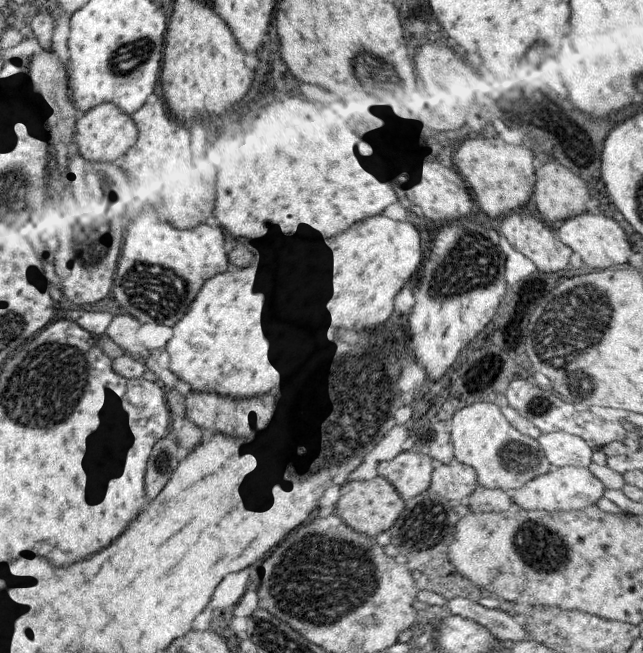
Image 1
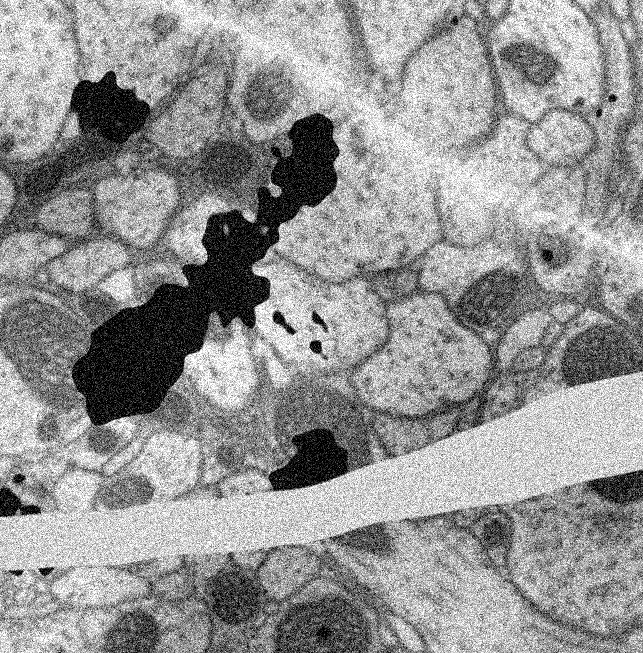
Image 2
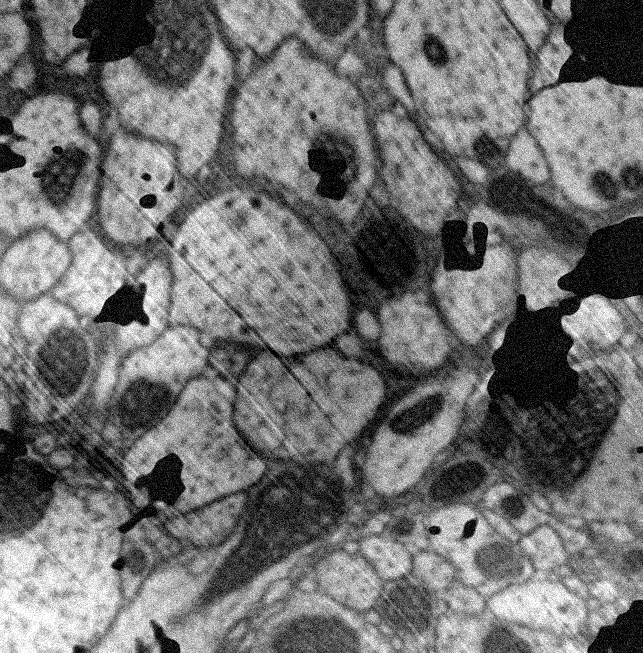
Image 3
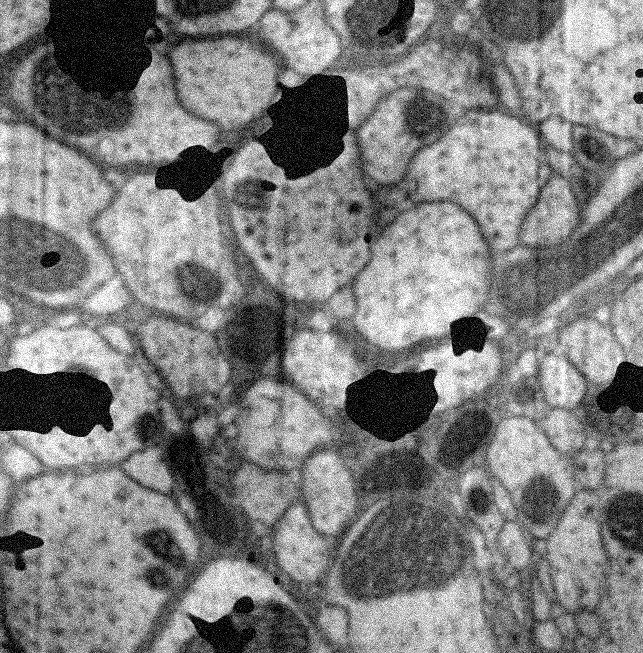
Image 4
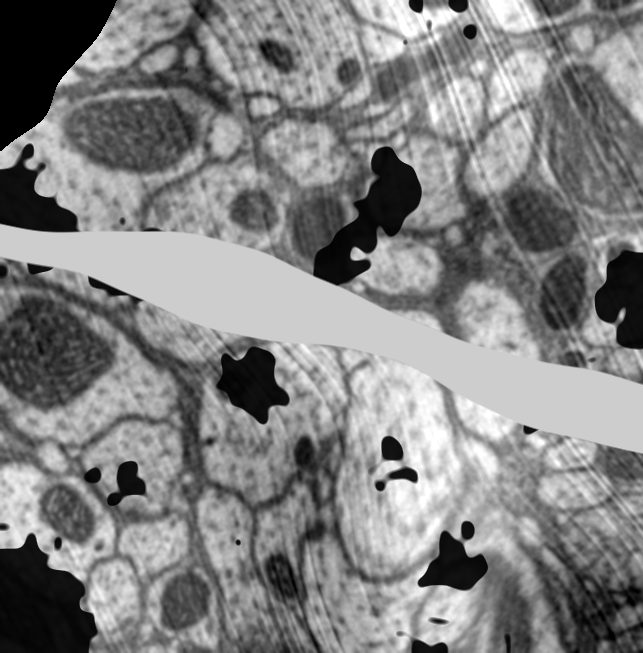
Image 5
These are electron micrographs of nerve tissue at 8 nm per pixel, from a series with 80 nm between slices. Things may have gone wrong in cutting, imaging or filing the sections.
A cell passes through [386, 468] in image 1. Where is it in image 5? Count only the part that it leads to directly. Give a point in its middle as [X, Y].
[577, 454]

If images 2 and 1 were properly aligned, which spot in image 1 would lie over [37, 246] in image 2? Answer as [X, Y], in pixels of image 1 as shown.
[582, 235]

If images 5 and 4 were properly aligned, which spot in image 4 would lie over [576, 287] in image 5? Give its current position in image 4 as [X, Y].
[468, 449]

